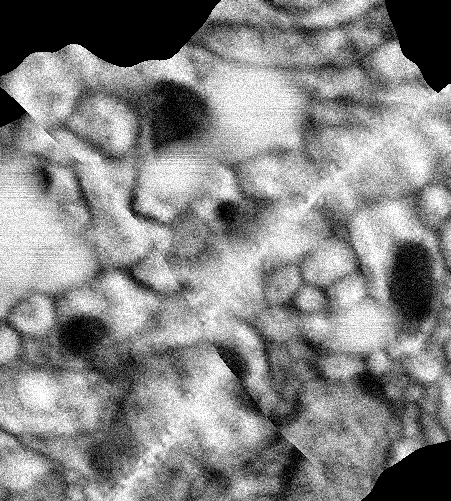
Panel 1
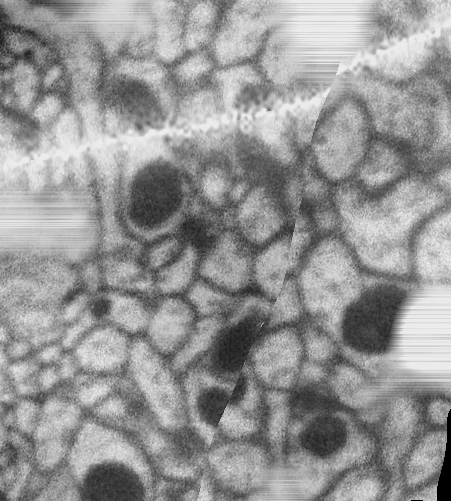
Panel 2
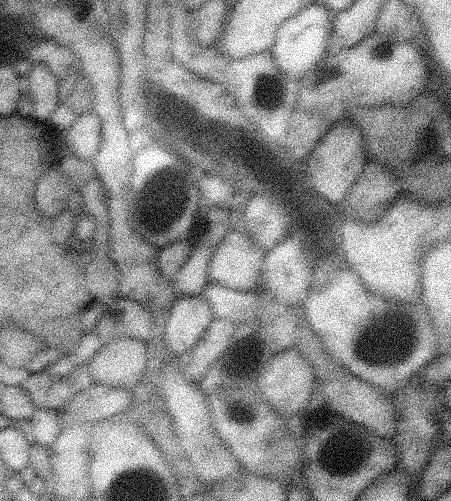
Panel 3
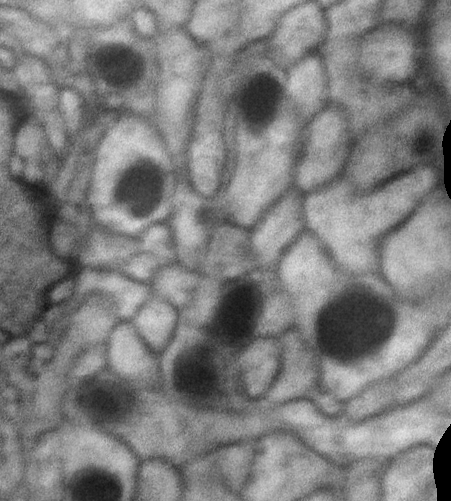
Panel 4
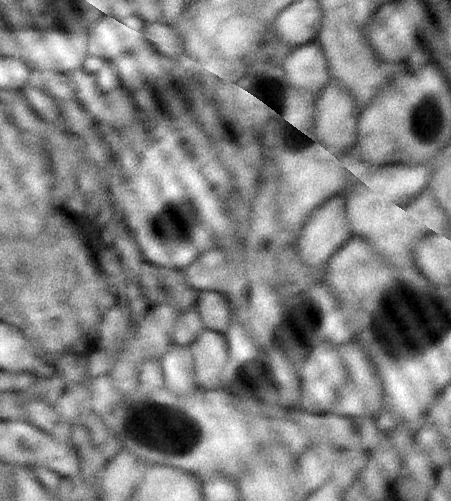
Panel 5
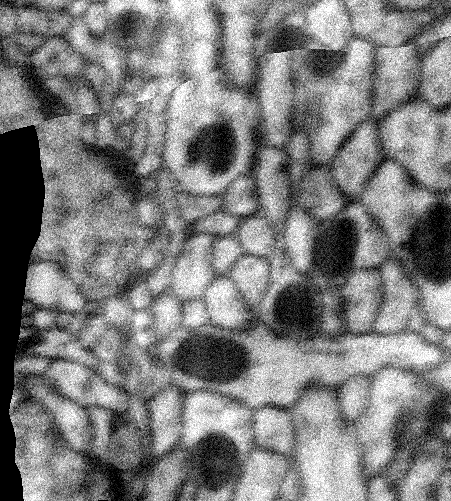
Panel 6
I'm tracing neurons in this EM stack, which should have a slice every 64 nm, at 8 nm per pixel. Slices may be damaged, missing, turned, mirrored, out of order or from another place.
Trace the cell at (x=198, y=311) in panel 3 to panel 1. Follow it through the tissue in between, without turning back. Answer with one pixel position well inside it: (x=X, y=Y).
(x=334, y=257)

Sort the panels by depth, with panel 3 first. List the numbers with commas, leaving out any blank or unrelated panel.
3, 2, 4, 6, 5, 1

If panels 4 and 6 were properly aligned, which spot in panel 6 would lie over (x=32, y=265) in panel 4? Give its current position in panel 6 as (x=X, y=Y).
(x=119, y=234)

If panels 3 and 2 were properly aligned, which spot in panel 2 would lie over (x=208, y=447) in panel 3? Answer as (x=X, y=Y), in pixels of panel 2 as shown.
(x=184, y=445)

